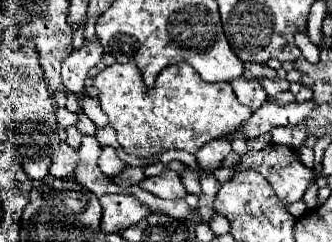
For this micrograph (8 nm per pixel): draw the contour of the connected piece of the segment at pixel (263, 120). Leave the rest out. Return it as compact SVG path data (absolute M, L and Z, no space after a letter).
M313 101L307 103L289 103L289 105L277 105L277 103L263 103L243 125L241 133L245 139L255 139L263 133L269 133L273 127L279 125L295 125L301 119L307 119L313 111Z

